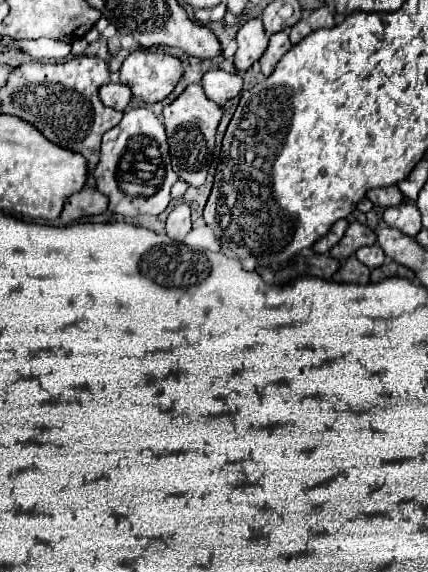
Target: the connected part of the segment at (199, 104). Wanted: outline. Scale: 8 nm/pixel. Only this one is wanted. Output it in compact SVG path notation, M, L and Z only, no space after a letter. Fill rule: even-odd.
M188 84L186 90L164 108L164 126L168 134L172 170L190 186L202 186L216 148L216 128L222 118L222 108L210 102L200 84Z

